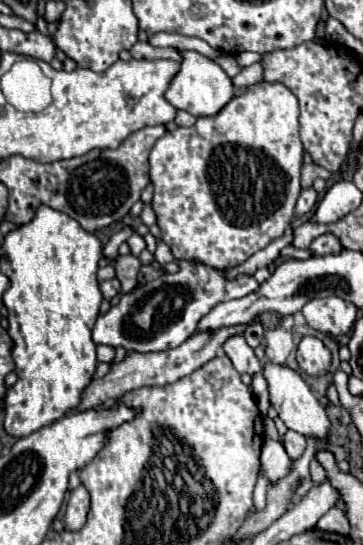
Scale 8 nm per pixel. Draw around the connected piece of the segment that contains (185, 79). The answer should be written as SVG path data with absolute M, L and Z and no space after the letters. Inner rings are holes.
M178 50L182 60L180 60L180 70L172 78L168 90L166 90L166 100L178 108L186 110L194 116L214 116L222 110L222 106L228 104L228 100L234 96L234 86L232 80L226 76L226 72L210 58L194 52L194 50Z

